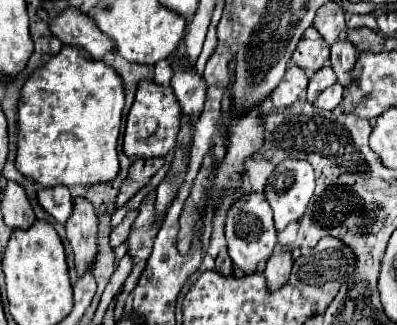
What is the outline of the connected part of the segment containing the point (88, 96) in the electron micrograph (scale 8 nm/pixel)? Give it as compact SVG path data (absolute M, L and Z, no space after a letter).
M64 45L58 55L54 55L44 67L36 69L24 83L18 103L20 131L18 131L16 167L22 175L32 177L44 187L52 187L52 189L40 189L38 201L58 223L66 223L74 207L68 189L70 185L96 185L116 179L120 171L116 147L122 125L122 109L124 109L124 85L120 75L104 61L92 59L80 47Z

